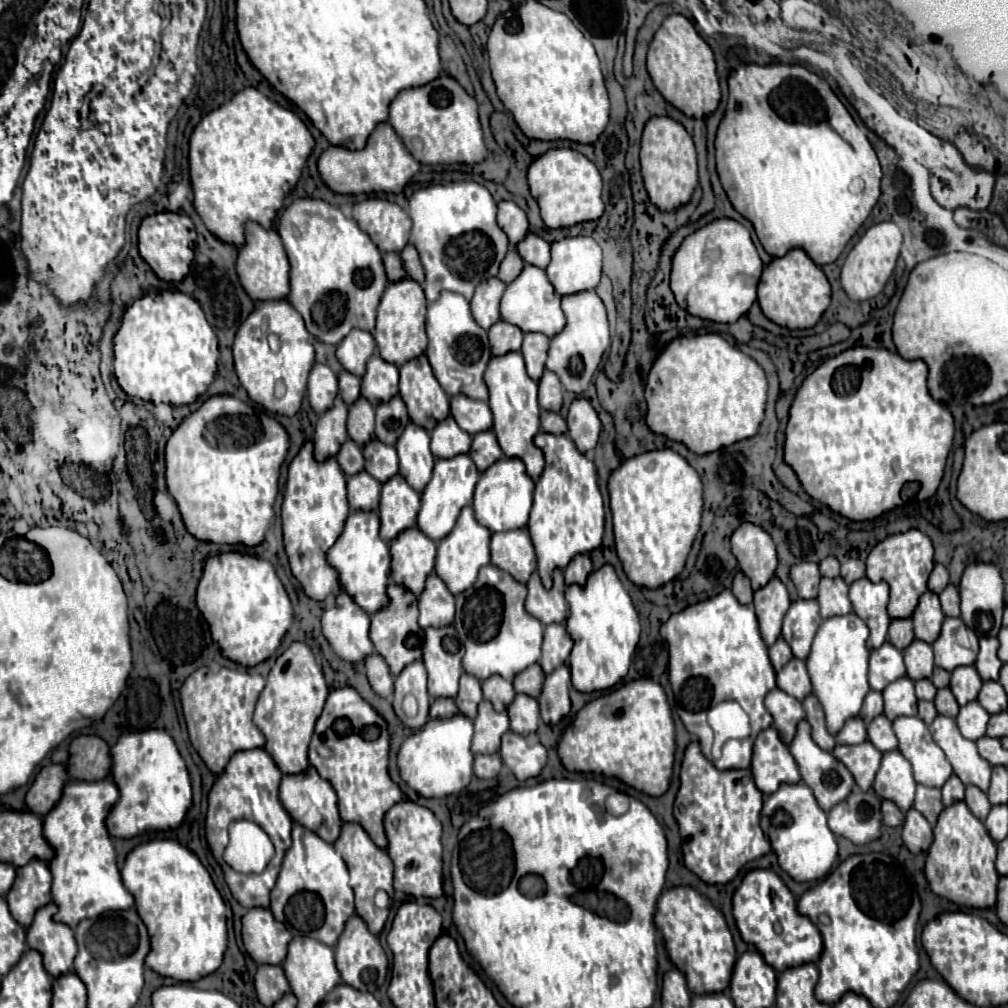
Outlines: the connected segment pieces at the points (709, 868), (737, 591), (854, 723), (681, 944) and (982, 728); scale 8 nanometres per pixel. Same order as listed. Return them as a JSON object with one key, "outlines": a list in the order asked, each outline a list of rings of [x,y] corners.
{"outlines":[[[[694,740],[688,744],[686,748],[686,754],[684,754],[684,760],[682,760],[682,772],[680,772],[680,790],[678,790],[678,796],[676,796],[676,802],[674,802],[674,816],[676,816],[676,822],[680,826],[680,836],[684,838],[682,842],[682,852],[684,852],[684,864],[688,870],[692,870],[700,880],[704,880],[706,884],[728,884],[730,880],[736,878],[736,874],[740,872],[742,866],[746,866],[748,862],[768,854],[772,848],[770,848],[770,842],[768,838],[764,836],[762,828],[760,828],[760,812],[762,812],[762,802],[764,802],[764,794],[756,788],[754,780],[752,780],[752,772],[750,770],[718,770],[700,750],[700,744]]],[[[738,572],[736,576],[734,576],[734,584],[732,584],[732,594],[738,598],[738,602],[742,602],[742,604],[752,604],[752,588],[750,588],[750,580],[742,574],[742,572]]],[[[850,718],[844,728],[836,734],[836,742],[838,744],[862,744],[868,740],[866,734],[866,724],[862,722],[862,718]]],[[[690,886],[666,888],[658,898],[654,922],[664,934],[670,960],[686,976],[690,992],[702,994],[702,982],[704,992],[724,992],[728,988],[736,962],[736,948],[722,912],[714,908],[706,896]]],[[[976,700],[962,706],[960,714],[956,716],[956,722],[958,722],[958,728],[960,728],[962,736],[968,738],[968,740],[974,740],[974,742],[978,738],[986,736],[988,720],[990,720],[990,714]]]]}

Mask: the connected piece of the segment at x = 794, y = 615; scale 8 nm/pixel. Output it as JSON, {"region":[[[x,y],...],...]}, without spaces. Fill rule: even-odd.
{"region":[[[796,600],[792,602],[790,610],[786,612],[784,624],[786,624],[786,642],[790,644],[796,658],[806,660],[810,654],[810,646],[814,640],[814,634],[820,626],[822,618],[818,614],[818,602],[816,600]]]}

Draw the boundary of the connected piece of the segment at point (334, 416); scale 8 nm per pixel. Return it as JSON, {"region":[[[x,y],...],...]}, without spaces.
{"region":[[[342,398],[334,400],[334,406],[324,412],[314,428],[314,456],[318,462],[324,462],[328,458],[334,458],[346,442],[346,420],[348,420],[348,406],[342,402]]]}

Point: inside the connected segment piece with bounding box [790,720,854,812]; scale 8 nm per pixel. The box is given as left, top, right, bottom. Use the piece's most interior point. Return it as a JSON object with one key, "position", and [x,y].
{"position":[831,781]}

